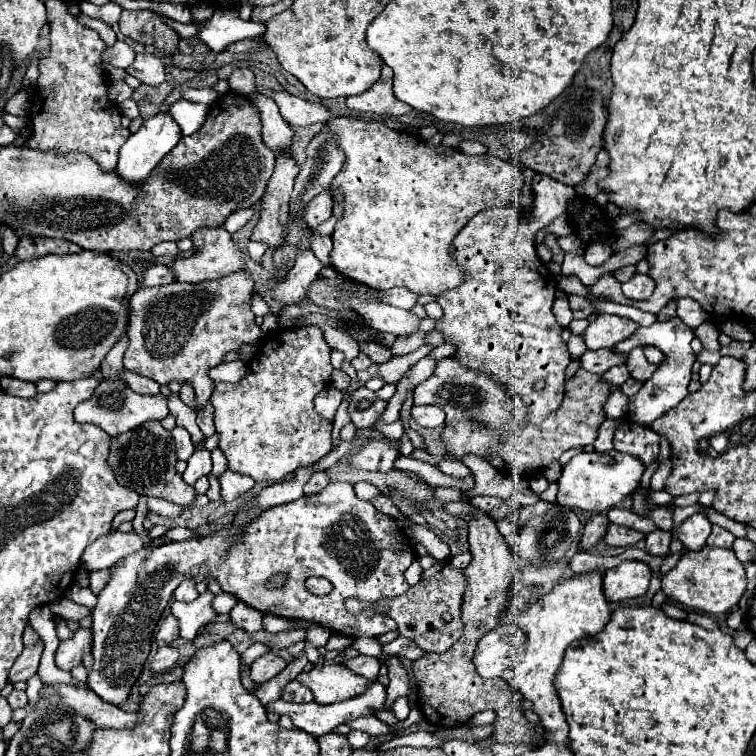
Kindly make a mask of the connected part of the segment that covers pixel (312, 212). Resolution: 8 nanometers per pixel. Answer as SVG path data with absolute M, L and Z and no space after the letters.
M328 191L316 195L306 207L306 223L310 229L332 217L332 195Z

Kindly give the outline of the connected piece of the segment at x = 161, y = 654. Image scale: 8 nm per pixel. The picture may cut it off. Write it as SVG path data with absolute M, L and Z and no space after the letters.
M160 647L152 659L154 671L168 671L178 663L178 649L174 647Z

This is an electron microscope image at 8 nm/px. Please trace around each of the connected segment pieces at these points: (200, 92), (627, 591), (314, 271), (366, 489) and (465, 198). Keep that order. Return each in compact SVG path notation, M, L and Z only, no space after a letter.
M206 87L202 89L189 88L184 92L183 97L189 101L211 105L218 99L219 95L214 87Z
M624 561L604 573L604 597L606 601L624 601L644 595L650 583L652 571L646 563Z
M310 249L300 251L298 257L296 257L294 267L288 271L286 279L280 285L274 287L274 291L272 291L274 299L282 307L300 303L306 297L312 281L318 279L320 269L322 269L322 263L318 263L316 255Z
M356 483L356 485L354 485L354 491L356 491L356 495L358 495L360 499L364 499L364 501L372 501L372 499L380 493L372 483Z
M346 117L330 121L338 131L338 145L346 153L346 167L334 179L332 189L344 191L344 217L332 233L332 265L344 277L372 289L406 287L418 295L440 295L462 283L462 271L450 259L450 243L460 229L480 211L496 205L512 205L524 185L520 169L492 155L470 157L446 145L428 145L406 131L388 129L384 123L366 123Z

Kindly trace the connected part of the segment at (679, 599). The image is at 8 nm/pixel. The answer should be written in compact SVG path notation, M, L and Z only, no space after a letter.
M706 545L700 551L684 551L678 565L662 577L662 591L670 601L680 603L686 609L722 615L738 607L738 601L746 591L746 575L742 563L730 549Z

